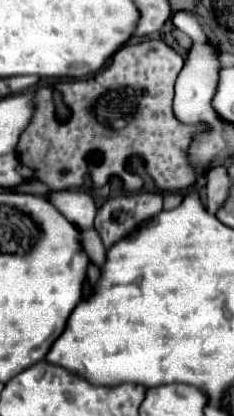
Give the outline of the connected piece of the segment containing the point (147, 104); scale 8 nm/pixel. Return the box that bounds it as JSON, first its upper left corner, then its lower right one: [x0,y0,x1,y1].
[17,40,207,192]

